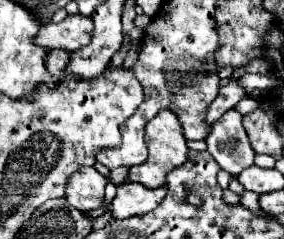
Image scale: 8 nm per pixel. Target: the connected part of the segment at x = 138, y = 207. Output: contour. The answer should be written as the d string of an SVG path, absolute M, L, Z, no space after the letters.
M124 182L116 188L116 198L110 204L110 212L112 218L128 218L128 216L136 216L136 214L148 214L150 210L154 210L160 200L164 198L166 188L144 188L142 184L132 184L132 182Z

